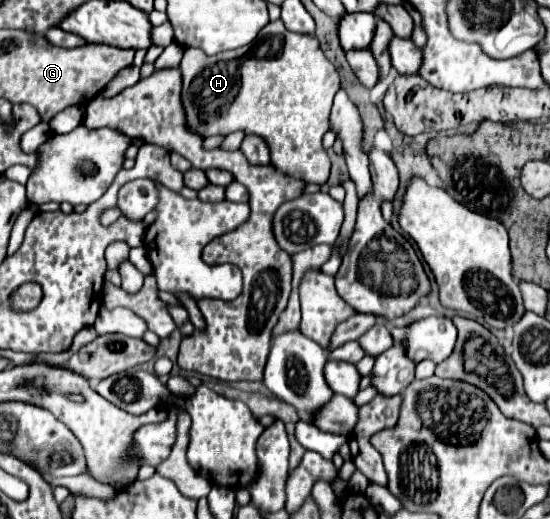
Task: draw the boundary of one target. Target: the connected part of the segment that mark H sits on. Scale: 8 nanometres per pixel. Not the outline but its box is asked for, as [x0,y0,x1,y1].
[180,20,340,186]

